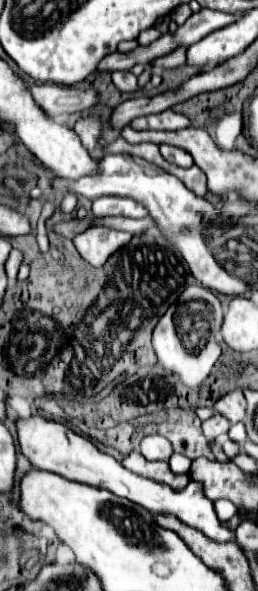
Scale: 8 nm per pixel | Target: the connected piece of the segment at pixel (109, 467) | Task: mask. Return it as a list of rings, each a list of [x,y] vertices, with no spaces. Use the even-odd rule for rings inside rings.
[[[29,417],[29,419],[21,419],[17,421],[17,433],[19,433],[19,445],[21,451],[31,459],[31,463],[37,469],[43,471],[53,471],[61,477],[67,477],[71,481],[79,481],[79,483],[87,483],[93,487],[101,487],[107,489],[119,497],[125,497],[149,511],[153,511],[155,515],[169,515],[169,517],[177,517],[181,523],[203,531],[205,537],[217,541],[217,543],[237,543],[237,535],[235,531],[229,531],[215,513],[213,501],[209,501],[201,489],[201,483],[193,483],[189,481],[189,485],[181,491],[173,491],[169,485],[163,485],[155,479],[147,479],[141,475],[131,473],[129,469],[125,469],[115,457],[99,451],[87,437],[77,435],[71,427],[57,423],[57,421],[49,421],[43,417]]]

